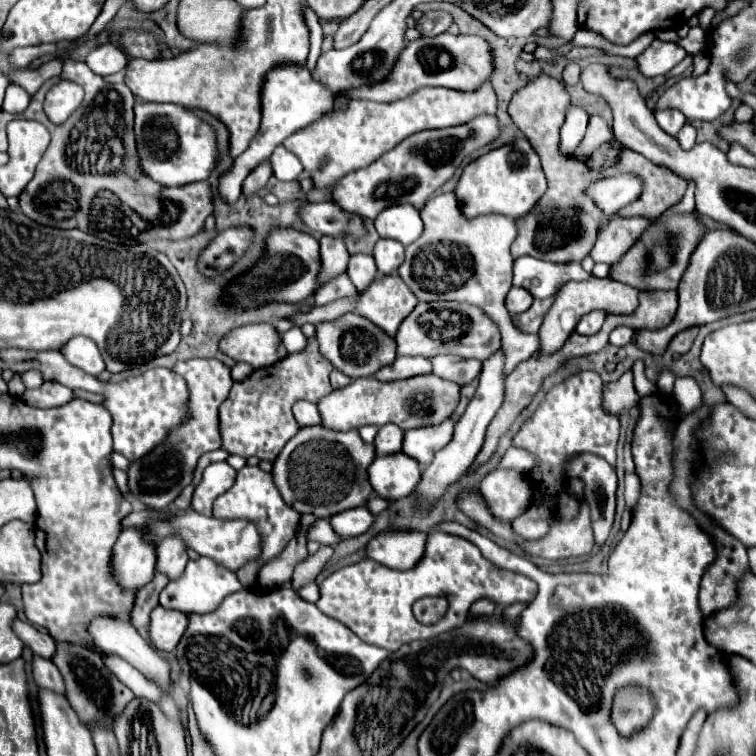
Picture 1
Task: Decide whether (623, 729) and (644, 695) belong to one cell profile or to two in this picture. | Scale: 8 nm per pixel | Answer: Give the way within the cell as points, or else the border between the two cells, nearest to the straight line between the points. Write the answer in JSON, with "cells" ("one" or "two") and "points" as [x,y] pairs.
{"cells":"one","points":[[634,711]]}

